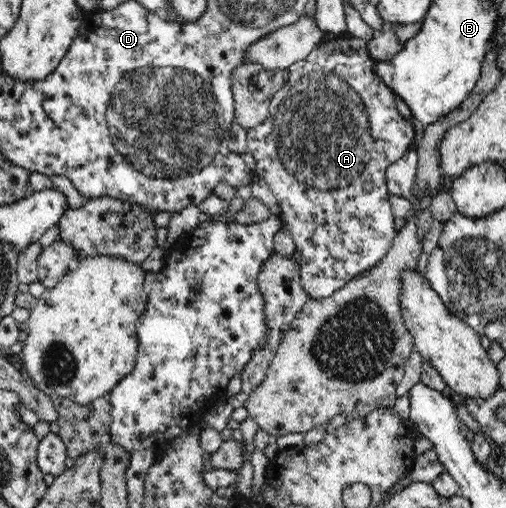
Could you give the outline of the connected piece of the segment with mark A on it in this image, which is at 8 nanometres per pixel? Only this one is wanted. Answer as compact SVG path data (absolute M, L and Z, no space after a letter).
M344 34L344 36L335 37L330 42L322 41L305 60L292 64L289 70L290 81L272 99L266 120L256 128L247 130L247 153L255 160L254 172L274 191L283 216L282 222L291 232L293 241L301 252L300 276L304 290L310 298L322 299L332 296L334 291L344 286L348 280L352 280L355 275L362 274L364 270L376 266L390 250L399 223L394 219L388 202L389 192L385 173L390 164L398 162L405 152L413 147L414 130L412 125L396 111L395 95L378 78L367 43L360 38Z

